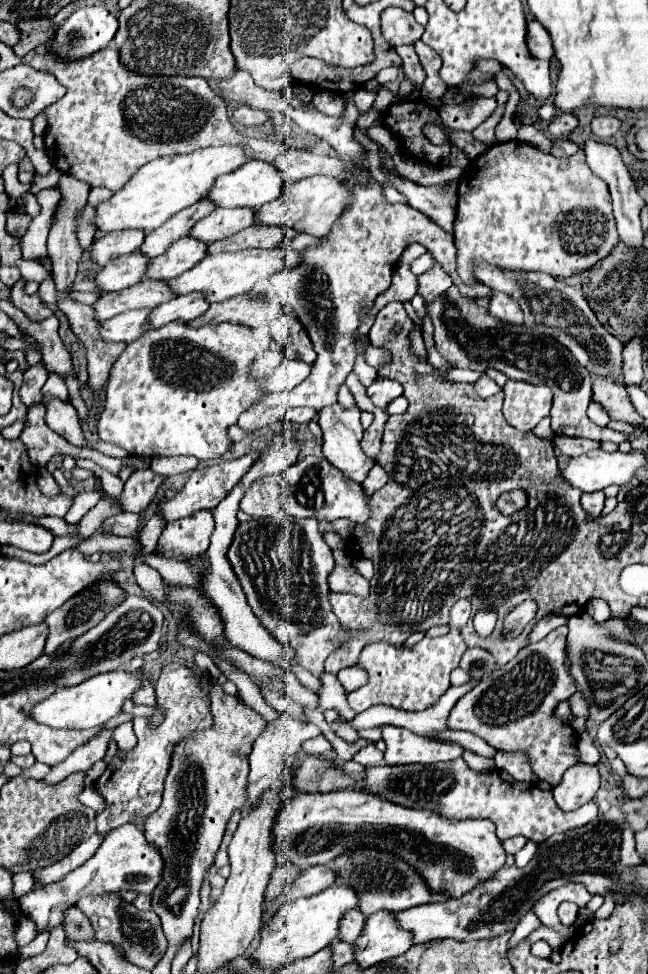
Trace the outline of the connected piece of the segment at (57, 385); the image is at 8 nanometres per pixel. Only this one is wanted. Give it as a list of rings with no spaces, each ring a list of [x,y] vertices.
[[[49,374],[45,386],[43,386],[43,398],[59,398],[59,400],[69,400],[69,392],[67,392],[67,384],[59,374]]]

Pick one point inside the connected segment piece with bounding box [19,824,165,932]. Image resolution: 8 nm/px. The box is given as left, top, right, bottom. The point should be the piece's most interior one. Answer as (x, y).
(125, 861)

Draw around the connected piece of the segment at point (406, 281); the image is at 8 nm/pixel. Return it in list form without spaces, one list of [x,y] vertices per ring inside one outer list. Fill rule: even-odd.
[[[409,244],[409,248],[405,248],[405,252],[403,252],[403,256],[401,256],[401,260],[399,260],[399,264],[397,264],[397,268],[395,268],[395,272],[393,272],[393,282],[391,282],[389,290],[383,292],[383,294],[377,298],[373,310],[369,310],[367,316],[365,316],[363,322],[361,322],[359,334],[361,334],[363,340],[365,340],[367,332],[369,332],[369,328],[365,328],[365,326],[371,326],[371,324],[373,324],[375,314],[377,314],[387,302],[393,302],[393,300],[397,300],[397,302],[407,302],[407,300],[411,300],[411,298],[417,294],[417,278],[415,278],[413,272],[411,272],[411,262],[413,262],[413,258],[417,258],[419,254],[425,254],[425,252],[427,252],[427,248],[423,248],[421,244]]]

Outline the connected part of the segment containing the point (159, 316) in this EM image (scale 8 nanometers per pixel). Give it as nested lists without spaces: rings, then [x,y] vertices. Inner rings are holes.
[[[191,292],[189,296],[177,296],[161,306],[157,306],[149,318],[149,330],[153,328],[161,328],[163,324],[171,322],[171,320],[195,320],[197,316],[203,316],[209,308],[207,300],[201,300],[201,296],[197,296],[197,292]]]

